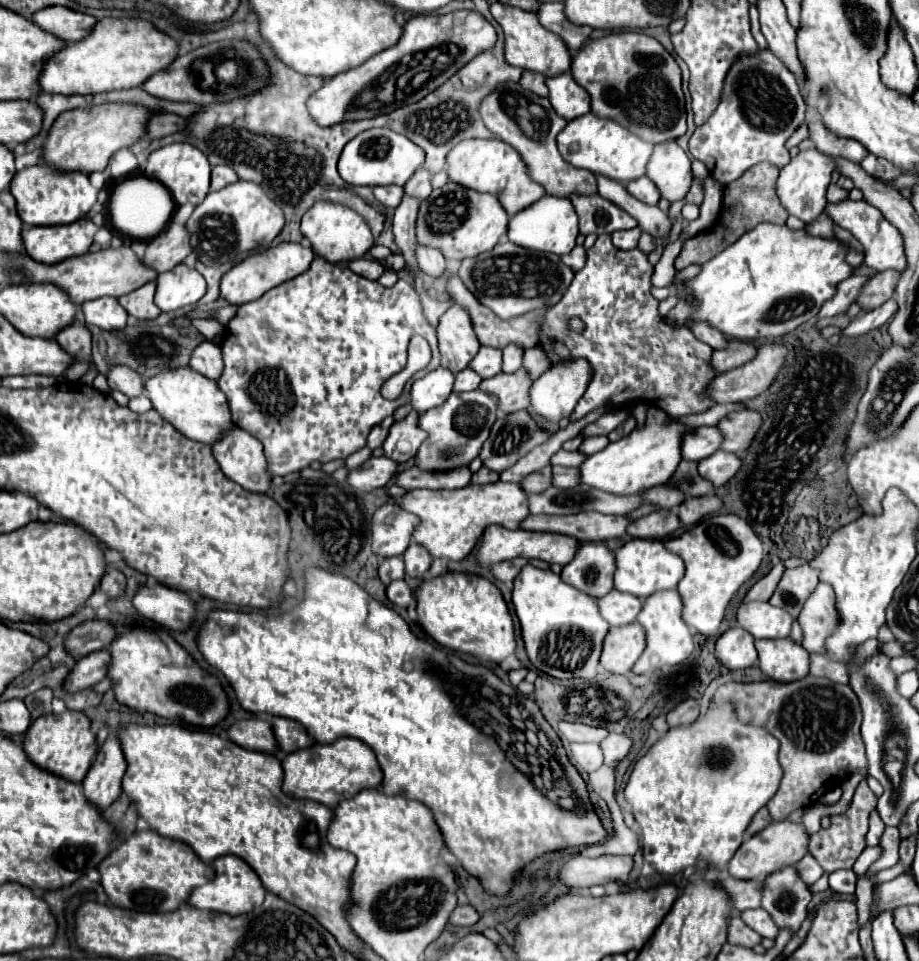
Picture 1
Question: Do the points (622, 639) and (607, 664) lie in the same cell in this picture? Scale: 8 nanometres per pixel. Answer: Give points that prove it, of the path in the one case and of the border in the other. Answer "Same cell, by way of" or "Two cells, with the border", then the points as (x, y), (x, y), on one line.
Same cell, by way of (620, 653)

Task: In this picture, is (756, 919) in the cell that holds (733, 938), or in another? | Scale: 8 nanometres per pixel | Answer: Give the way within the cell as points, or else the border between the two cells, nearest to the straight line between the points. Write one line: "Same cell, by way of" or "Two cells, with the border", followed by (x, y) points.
Two cells, with the border (738, 914), (739, 917), (750, 928), (752, 928), (752, 930), (755, 930), (756, 932), (758, 932), (758, 934), (761, 934), (763, 937)

